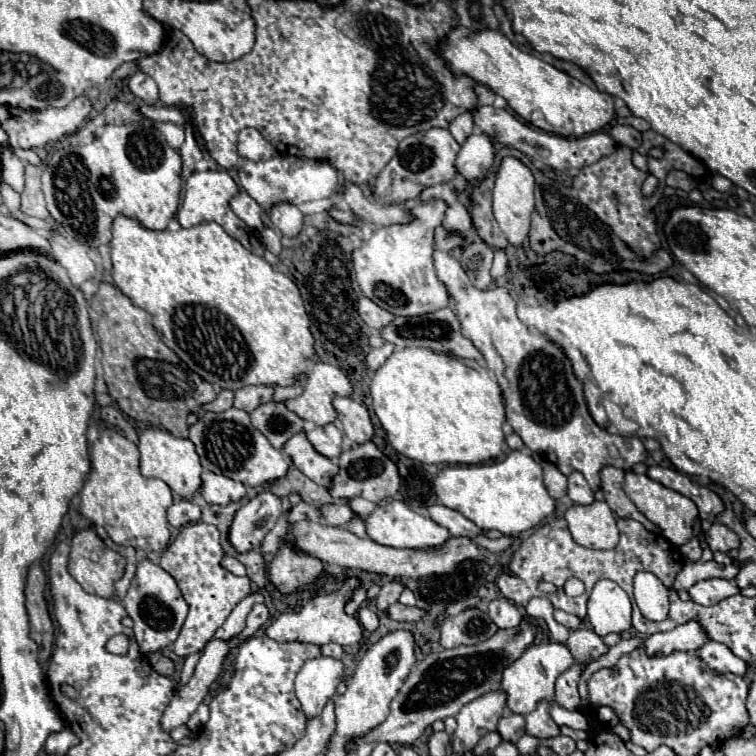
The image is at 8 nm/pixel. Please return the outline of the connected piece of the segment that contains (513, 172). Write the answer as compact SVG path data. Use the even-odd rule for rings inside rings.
M505 156L501 160L501 166L499 166L497 178L495 178L495 186L493 186L493 214L511 246L519 246L529 234L531 212L535 210L533 192L535 192L535 178L533 178L531 168L527 164L523 164L519 158Z

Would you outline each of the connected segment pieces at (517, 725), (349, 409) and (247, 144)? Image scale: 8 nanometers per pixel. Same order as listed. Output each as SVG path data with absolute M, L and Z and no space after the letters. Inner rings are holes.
M509 714L509 716L503 716L497 724L497 732L501 734L501 738L505 742L511 742L511 744L517 744L521 732L525 728L525 720L521 714Z
M335 398L335 410L339 412L339 422L343 432L357 444L369 442L373 438L373 424L367 408L353 398Z
M245 128L239 132L237 152L243 160L263 160L269 150L271 144L255 128Z

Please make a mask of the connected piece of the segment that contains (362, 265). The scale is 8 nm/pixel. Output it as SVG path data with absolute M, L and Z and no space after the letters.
M431 200L429 204L419 202L419 206L411 210L413 222L377 228L373 236L353 252L353 266L361 292L383 310L395 316L421 316L449 304L449 294L443 284L439 284L431 264L431 228L435 230L435 226L441 224L445 208L447 206L439 200Z

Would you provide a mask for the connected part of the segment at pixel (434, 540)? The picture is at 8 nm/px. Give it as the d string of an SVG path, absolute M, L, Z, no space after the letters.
M393 500L391 504L377 506L373 510L373 514L369 514L365 518L365 526L367 526L367 534L369 534L369 538L373 542L383 544L383 546L391 546L391 548L417 548L417 550L439 548L439 546L443 546L451 538L447 528L443 528L437 522L433 522L431 518L425 518L425 516L413 512L401 500Z

